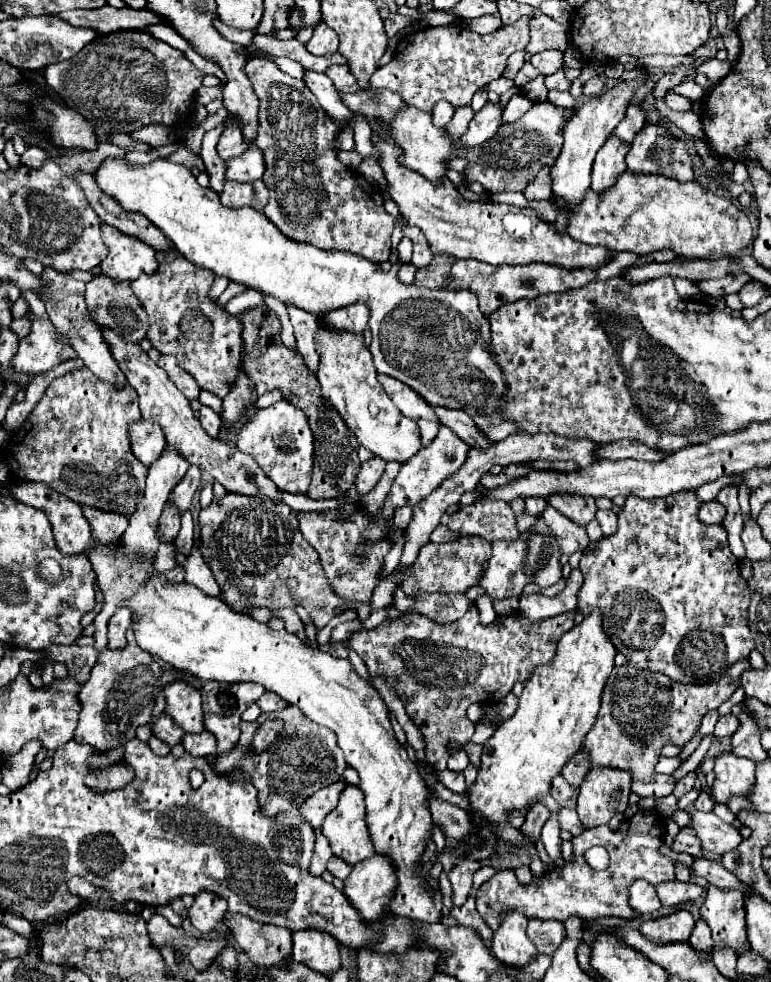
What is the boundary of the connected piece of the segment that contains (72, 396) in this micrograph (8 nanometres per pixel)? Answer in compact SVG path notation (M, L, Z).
M86 367L74 369L60 379L54 379L46 389L46 395L38 401L28 421L22 429L12 437L12 443L4 447L4 459L14 475L14 479L30 479L46 483L54 487L62 495L70 497L80 505L90 505L98 509L118 511L122 515L134 513L136 505L140 503L146 487L148 467L138 463L130 447L130 425L140 421L138 409L138 393L128 385L124 389L110 387L102 383L92 371Z

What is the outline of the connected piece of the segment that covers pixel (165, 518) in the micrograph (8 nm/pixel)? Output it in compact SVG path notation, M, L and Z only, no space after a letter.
M168 501L162 511L162 519L160 519L162 543L170 543L170 539L174 539L178 535L178 531L180 531L180 511L172 501Z

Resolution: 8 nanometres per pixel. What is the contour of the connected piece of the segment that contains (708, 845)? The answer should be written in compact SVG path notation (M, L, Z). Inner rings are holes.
M692 811L690 813L690 827L696 831L702 849L712 851L712 853L726 853L740 843L740 833L728 823L722 823L714 813L704 813L704 811Z

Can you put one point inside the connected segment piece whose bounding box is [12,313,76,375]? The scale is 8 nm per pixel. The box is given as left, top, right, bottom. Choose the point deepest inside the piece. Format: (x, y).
(39, 351)

